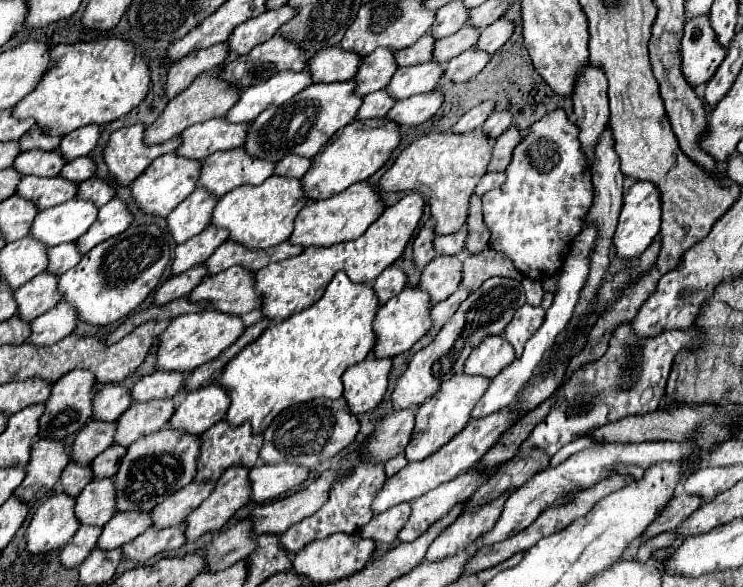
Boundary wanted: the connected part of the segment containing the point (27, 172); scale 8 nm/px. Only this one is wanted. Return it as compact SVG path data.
M33 150L33 152L21 152L13 162L13 170L17 170L21 176L43 178L43 176L57 176L63 164L65 160L55 150L51 152Z

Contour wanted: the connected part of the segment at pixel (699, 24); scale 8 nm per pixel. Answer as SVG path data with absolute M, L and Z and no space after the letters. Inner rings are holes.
M709 14L687 20L681 40L681 56L683 74L691 86L699 86L715 74L725 58L725 48L717 44L717 34L713 32Z

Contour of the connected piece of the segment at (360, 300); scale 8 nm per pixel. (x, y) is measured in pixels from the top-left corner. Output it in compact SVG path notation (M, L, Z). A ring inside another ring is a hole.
M337 272L333 280L329 282L325 294L321 300L317 300L311 308L293 314L289 320L281 320L277 324L269 324L263 334L247 344L235 358L231 358L223 370L221 370L221 380L217 382L221 388L229 392L231 404L225 414L225 422L229 426L241 426L249 422L253 426L253 436L261 436L265 428L273 422L273 418L293 406L293 404L303 404L315 398L327 398L327 400L337 400L343 394L343 384L341 384L341 374L367 358L375 344L375 334L371 330L373 316L379 308L377 296L371 288L371 284L353 284L347 280L345 272Z

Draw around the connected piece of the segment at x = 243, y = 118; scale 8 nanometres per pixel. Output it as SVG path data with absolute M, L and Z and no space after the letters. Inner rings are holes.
M277 72L277 76L271 76L269 80L245 88L239 94L239 100L235 106L225 114L225 120L231 124L243 124L255 120L265 108L269 106L279 106L293 98L297 92L307 88L311 82L309 72Z

